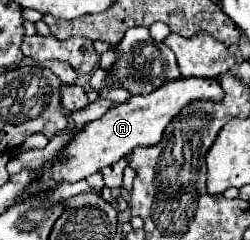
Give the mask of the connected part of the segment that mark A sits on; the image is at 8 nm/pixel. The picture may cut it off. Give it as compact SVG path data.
M177 78L173 82L165 82L165 86L155 88L147 96L131 96L125 104L117 104L111 110L107 110L101 118L89 122L83 126L83 130L77 132L77 136L65 146L63 156L67 158L65 164L53 164L45 174L27 190L27 194L37 194L41 190L53 188L59 180L67 182L77 182L87 178L89 174L115 164L119 158L127 156L133 152L137 146L155 146L161 142L165 128L169 122L193 100L211 100L211 102L221 102L223 98L221 84L215 78Z

